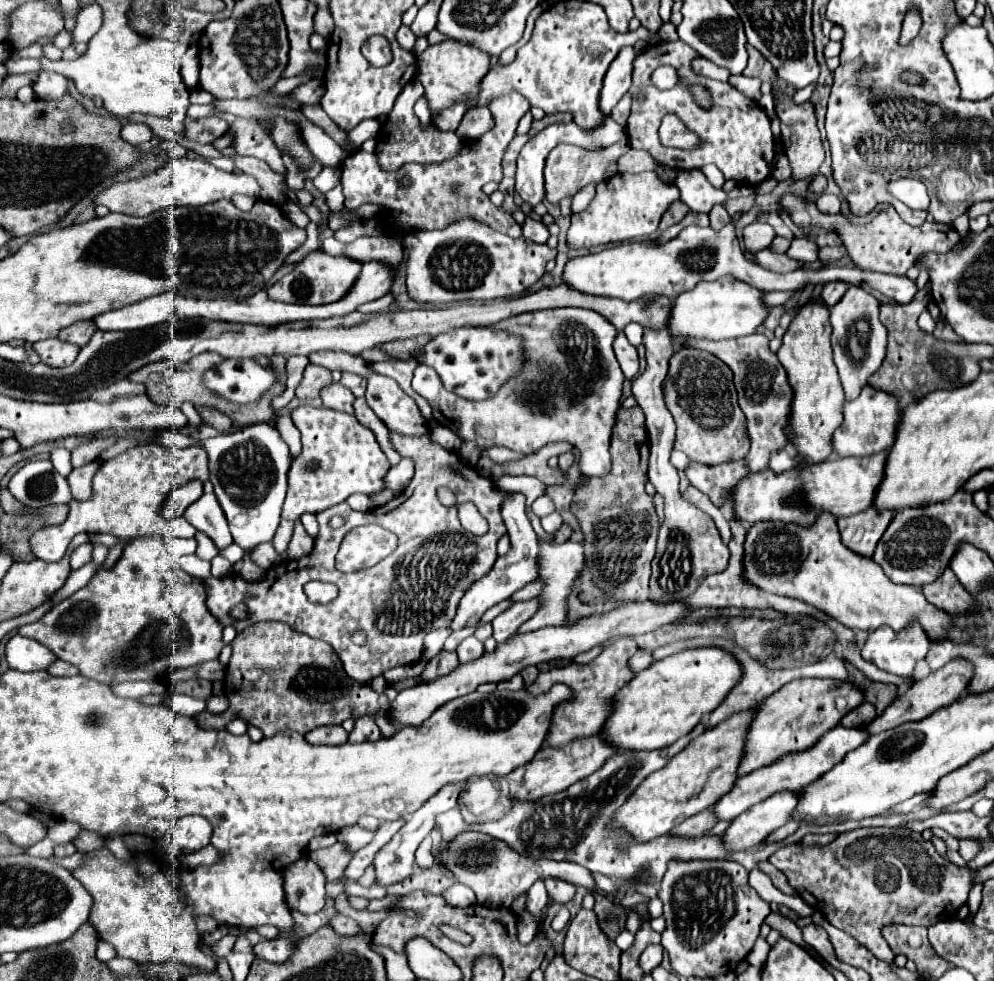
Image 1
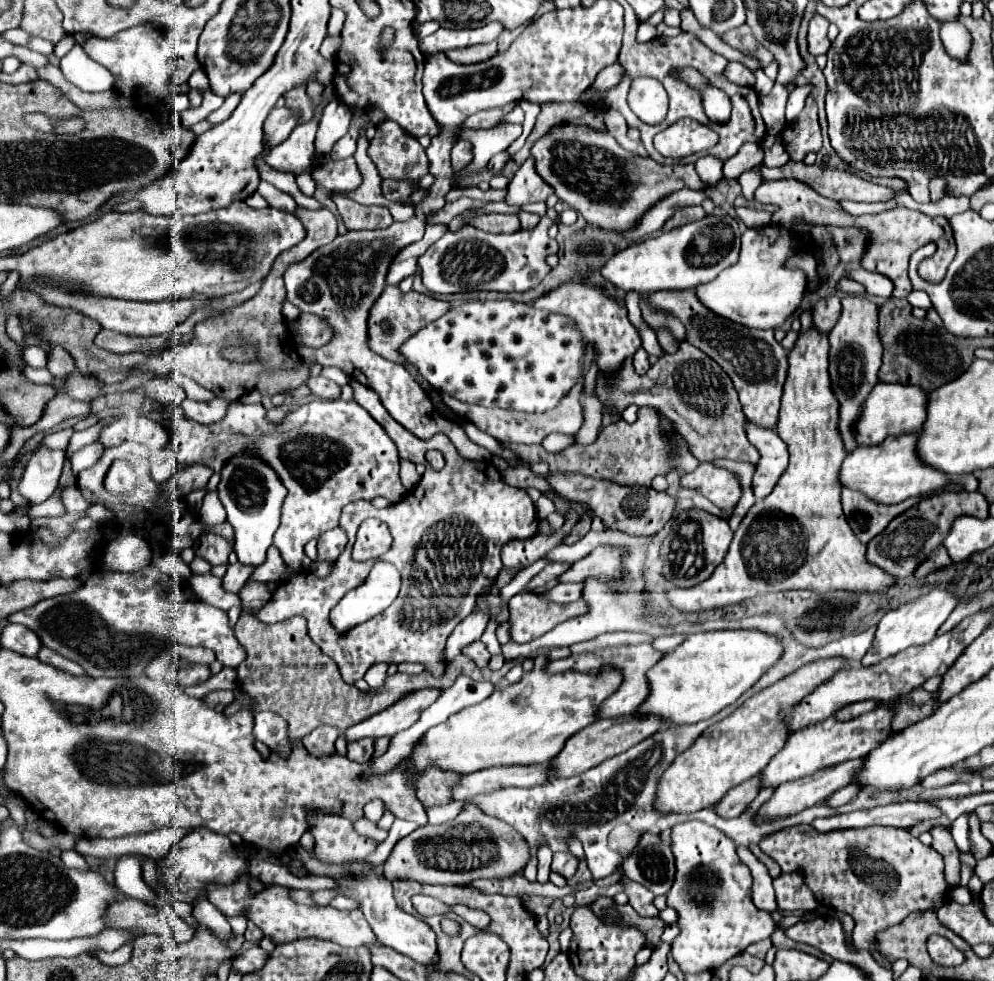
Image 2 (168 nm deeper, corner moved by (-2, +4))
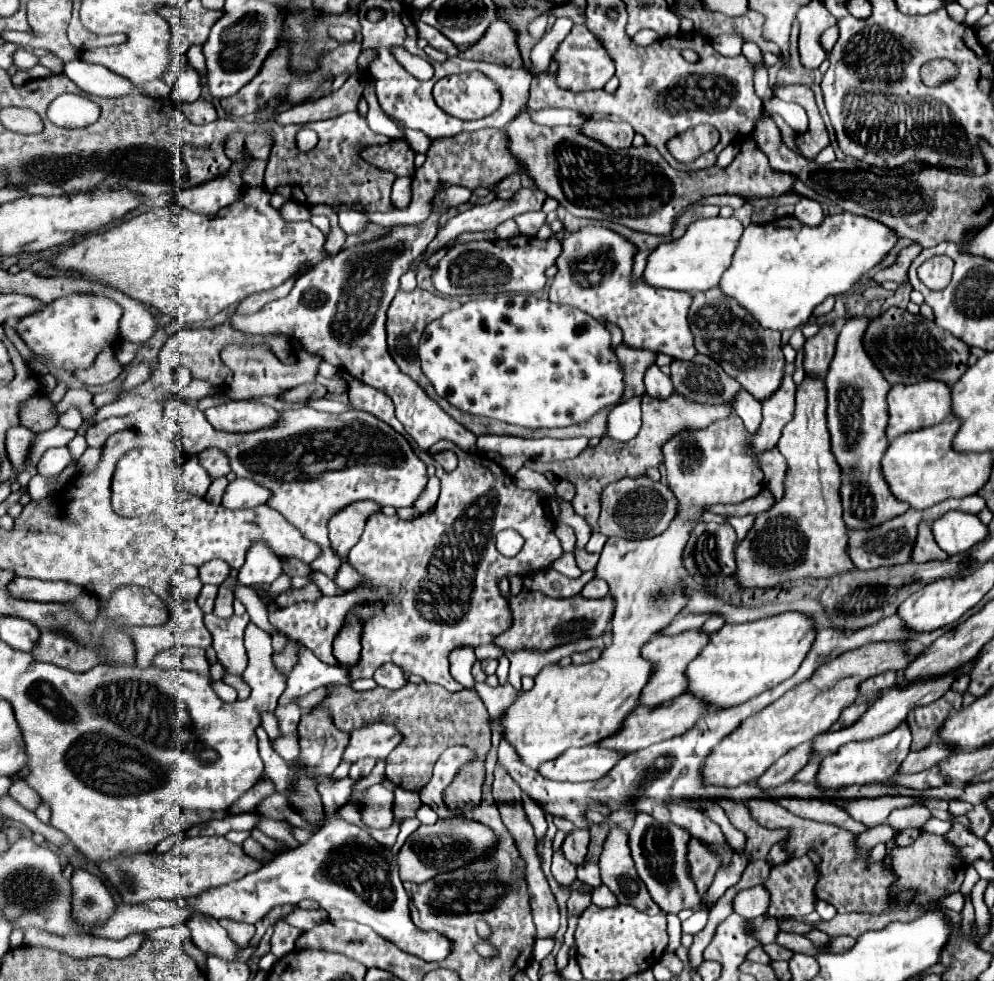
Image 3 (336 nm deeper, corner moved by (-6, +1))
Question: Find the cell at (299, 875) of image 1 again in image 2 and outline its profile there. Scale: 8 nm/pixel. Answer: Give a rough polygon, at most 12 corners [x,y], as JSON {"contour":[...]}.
{"contour":[[333,811],[309,815],[315,855],[347,865],[379,843],[357,835],[353,821]]}

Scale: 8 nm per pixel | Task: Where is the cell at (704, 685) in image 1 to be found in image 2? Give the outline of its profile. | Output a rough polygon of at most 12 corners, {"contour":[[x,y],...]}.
{"contour":[[757,629],[689,635],[637,715],[675,725],[733,705],[777,659]]}

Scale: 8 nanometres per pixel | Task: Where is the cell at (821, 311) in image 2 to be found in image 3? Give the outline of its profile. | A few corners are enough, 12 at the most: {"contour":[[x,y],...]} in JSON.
{"contour":[[825,322],[807,338],[805,372],[821,378],[833,360],[839,328]]}

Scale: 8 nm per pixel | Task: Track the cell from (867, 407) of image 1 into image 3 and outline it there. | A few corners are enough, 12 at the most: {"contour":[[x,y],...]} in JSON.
{"contour":[[895,384],[887,394],[887,438],[951,416],[949,386]]}

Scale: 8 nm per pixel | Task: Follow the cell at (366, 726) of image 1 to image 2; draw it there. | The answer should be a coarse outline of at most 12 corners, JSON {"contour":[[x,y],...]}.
{"contour":[[373,739],[347,745],[347,757],[367,763],[373,755]]}

